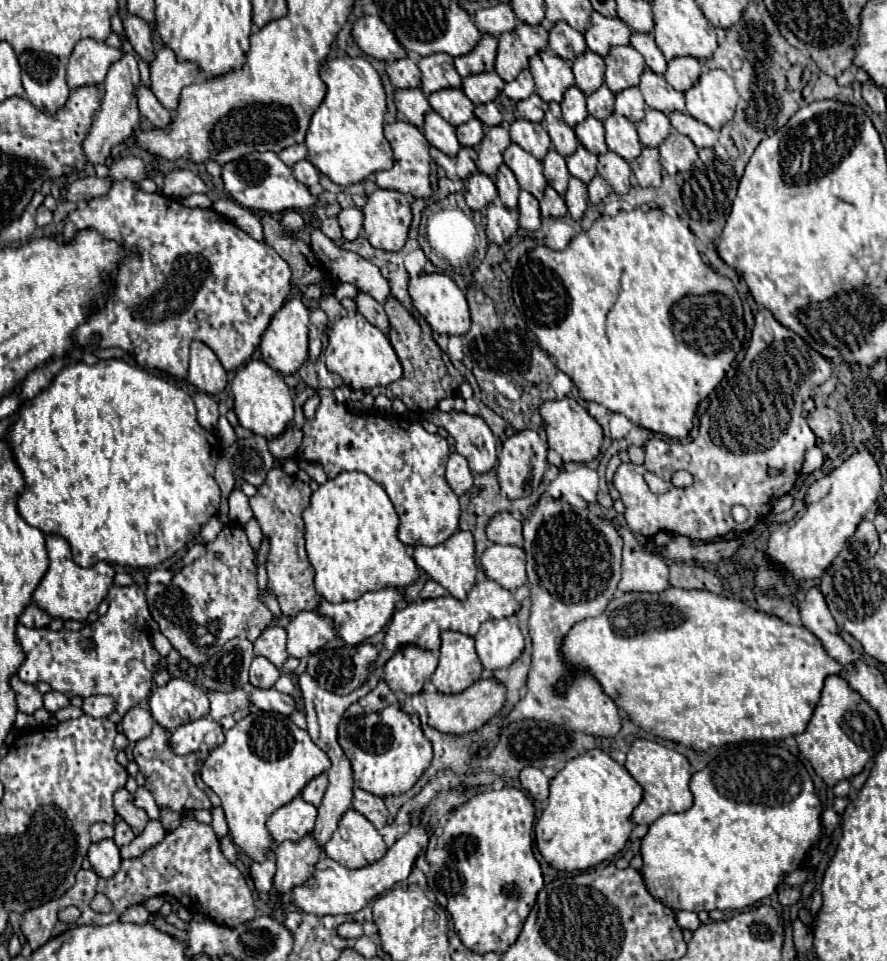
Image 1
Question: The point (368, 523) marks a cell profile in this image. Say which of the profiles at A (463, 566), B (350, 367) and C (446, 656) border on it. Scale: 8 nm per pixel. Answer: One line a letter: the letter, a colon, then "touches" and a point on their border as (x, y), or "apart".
A: touches (414, 560)
B: apart
C: apart

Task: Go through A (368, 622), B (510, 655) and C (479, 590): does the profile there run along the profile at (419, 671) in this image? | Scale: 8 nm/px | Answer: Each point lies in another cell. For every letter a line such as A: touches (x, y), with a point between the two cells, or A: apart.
A: apart
B: apart
C: touches (409, 645)

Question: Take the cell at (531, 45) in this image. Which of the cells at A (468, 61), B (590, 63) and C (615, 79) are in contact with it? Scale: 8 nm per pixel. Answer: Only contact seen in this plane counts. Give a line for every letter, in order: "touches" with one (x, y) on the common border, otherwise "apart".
A: touches (495, 53)
B: apart
C: apart

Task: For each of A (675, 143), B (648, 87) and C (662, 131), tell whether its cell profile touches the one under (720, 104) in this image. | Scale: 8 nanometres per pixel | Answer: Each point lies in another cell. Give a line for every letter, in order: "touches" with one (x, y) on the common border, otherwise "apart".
A: apart
B: touches (685, 102)
C: apart

